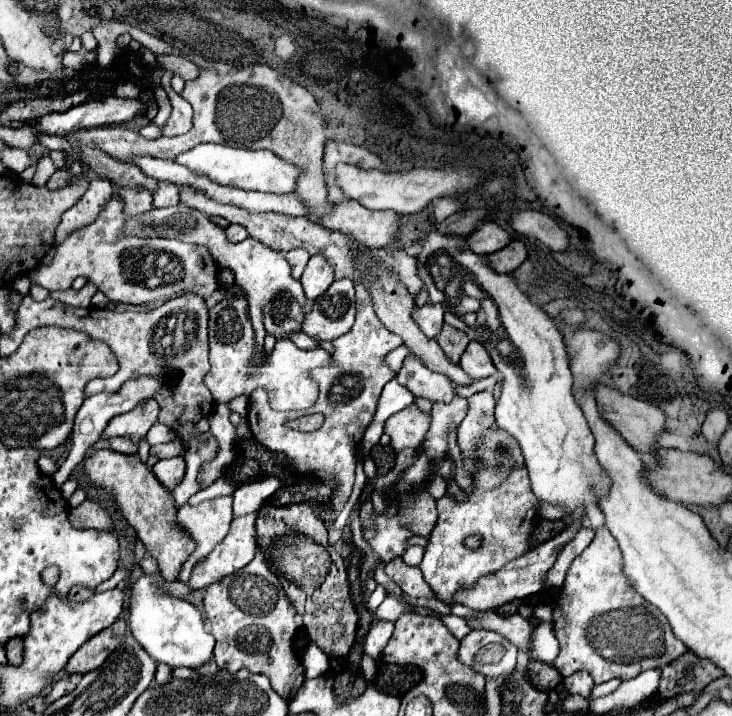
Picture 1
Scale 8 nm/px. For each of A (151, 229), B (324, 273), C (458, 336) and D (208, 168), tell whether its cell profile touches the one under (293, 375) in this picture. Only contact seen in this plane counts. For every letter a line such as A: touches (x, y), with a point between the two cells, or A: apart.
A: touches (252, 324)
B: apart
C: apart
D: apart

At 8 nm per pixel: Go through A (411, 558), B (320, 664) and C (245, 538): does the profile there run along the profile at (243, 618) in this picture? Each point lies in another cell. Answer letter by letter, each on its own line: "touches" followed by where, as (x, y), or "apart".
A: apart
B: touches (303, 667)
C: touches (230, 574)

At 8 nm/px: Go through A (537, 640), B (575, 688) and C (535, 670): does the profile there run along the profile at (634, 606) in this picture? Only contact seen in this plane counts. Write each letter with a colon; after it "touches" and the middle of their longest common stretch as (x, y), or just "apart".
A: touches (555, 642)
B: touches (581, 670)
C: touches (557, 671)

